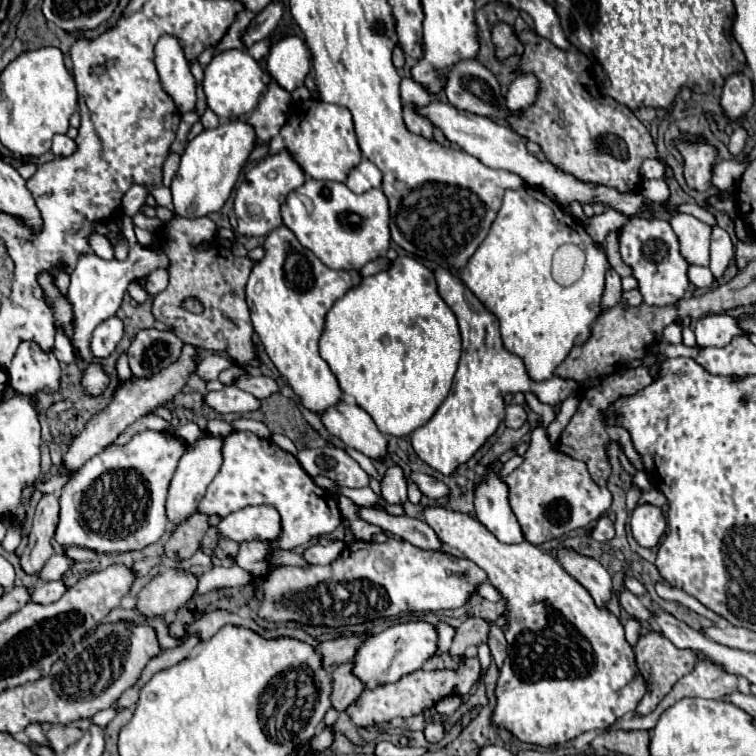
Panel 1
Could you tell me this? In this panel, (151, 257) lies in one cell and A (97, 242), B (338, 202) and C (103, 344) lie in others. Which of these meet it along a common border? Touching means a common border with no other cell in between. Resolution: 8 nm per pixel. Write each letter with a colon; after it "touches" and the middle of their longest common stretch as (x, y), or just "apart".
A: touches (100, 256)
B: apart
C: touches (93, 331)

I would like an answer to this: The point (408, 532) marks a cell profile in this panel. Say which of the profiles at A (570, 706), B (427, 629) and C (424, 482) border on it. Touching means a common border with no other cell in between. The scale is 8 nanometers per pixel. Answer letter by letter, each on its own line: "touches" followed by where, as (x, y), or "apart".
A: touches (434, 532)
B: apart
C: apart

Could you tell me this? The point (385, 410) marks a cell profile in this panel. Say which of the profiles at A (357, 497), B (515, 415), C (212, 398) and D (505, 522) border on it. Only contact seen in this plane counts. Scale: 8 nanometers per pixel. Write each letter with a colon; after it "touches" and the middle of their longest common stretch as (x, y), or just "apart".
A: apart
B: apart
C: apart
D: apart

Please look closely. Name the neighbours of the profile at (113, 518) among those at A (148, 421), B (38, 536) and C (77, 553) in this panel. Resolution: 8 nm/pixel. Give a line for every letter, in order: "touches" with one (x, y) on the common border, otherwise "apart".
A: touches (136, 434)
B: touches (58, 517)
C: touches (82, 547)

